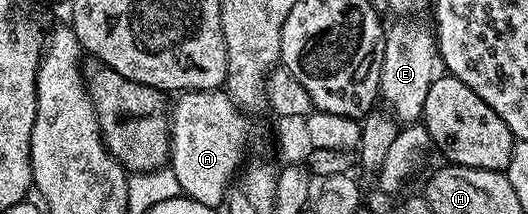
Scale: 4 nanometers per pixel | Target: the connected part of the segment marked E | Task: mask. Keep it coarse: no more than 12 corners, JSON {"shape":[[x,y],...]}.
{"shape":[[414,19],[385,30],[379,96],[401,124],[421,120],[436,37]]}

